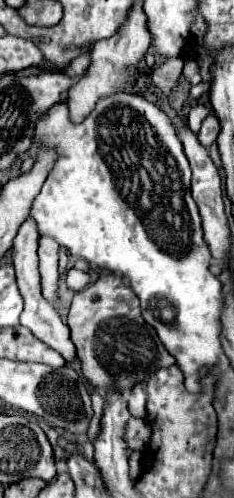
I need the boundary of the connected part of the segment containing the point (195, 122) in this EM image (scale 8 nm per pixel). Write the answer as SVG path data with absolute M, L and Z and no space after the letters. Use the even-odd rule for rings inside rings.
M194 105L192 109L190 109L190 113L188 113L188 127L194 131L194 133L198 133L200 131L200 125L202 125L202 121L206 119L206 115L208 115L210 111L208 111L208 107L204 107L204 105Z

